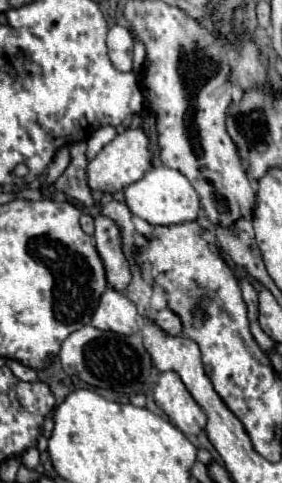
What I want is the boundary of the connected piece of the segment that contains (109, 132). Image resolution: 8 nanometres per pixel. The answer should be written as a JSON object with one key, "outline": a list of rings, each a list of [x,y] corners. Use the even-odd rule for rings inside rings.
{"outline":[[[103,126],[103,128],[95,130],[95,134],[87,140],[87,158],[93,160],[95,154],[97,154],[107,142],[111,142],[115,136],[117,136],[117,130],[115,130],[113,126]]]}

